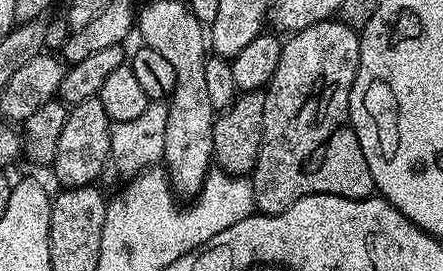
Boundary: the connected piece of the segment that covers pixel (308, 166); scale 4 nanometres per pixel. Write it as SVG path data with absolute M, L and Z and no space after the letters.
M339 18L323 19L306 29L287 36L278 69L264 91L262 117L262 149L250 176L256 211L266 215L280 215L307 195L341 195L351 199L366 199L376 191L370 165L358 145L358 137L348 117L350 93L354 77L360 68L360 31L341 23Z

